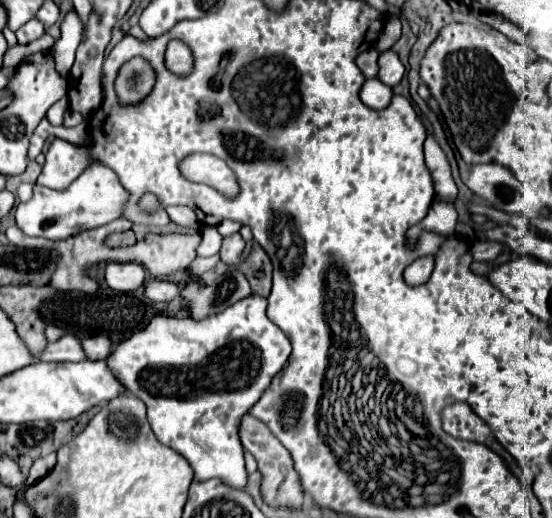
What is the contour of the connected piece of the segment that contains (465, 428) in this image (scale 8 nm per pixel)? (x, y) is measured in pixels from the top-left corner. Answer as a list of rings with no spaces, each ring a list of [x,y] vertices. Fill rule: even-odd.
[[[452,403],[442,409],[440,417],[442,417],[442,429],[448,435],[452,435],[456,439],[482,443],[482,445],[490,447],[494,453],[498,453],[506,461],[510,471],[522,471],[520,465],[516,463],[516,459],[512,459],[512,455],[508,455],[508,451],[504,451],[504,447],[500,447],[500,443],[496,443],[496,437],[492,435],[488,425],[468,407],[468,403]]]

